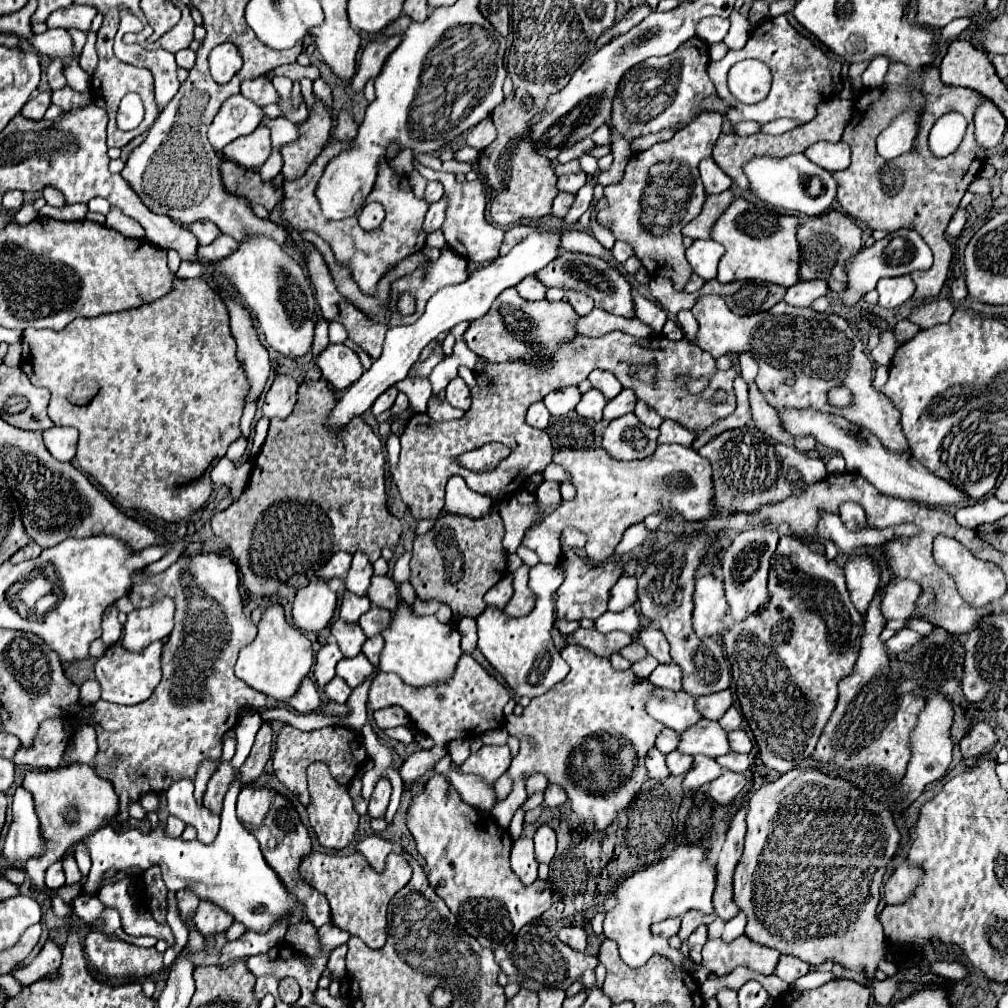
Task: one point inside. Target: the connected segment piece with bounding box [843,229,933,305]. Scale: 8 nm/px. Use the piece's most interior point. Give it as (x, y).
(899, 253)

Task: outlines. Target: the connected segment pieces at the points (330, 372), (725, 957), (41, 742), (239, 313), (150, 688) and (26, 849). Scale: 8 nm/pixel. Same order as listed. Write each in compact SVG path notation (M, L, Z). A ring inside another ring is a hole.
M329 343L317 355L315 361L317 361L319 369L321 369L321 375L335 389L345 389L363 375L363 367L359 363L357 353L353 349L349 349L349 347L345 347L345 345Z
M745 935L737 937L731 943L725 943L721 939L709 939L703 947L703 963L701 963L703 969L699 969L693 977L699 983L703 983L709 971L715 971L717 975L723 977L741 965L763 975L773 975L779 957L781 953L777 949L757 945L749 941Z
M51 719L49 723L41 725L41 731L37 735L37 743L33 749L23 749L17 751L15 763L31 765L37 769L55 769L59 767L61 753L65 749L67 741L67 731L61 719Z
M225 297L223 301L229 309L231 331L237 341L237 359L249 379L249 393L245 397L245 405L255 403L263 393L263 387L269 377L269 355L267 349L257 339L257 331L251 325L249 313L229 297Z
M161 641L151 643L145 651L139 655L131 655L131 651L125 651L121 643L111 645L105 655L95 663L95 677L101 683L101 699L119 703L119 705L137 705L145 699L151 697L155 687L161 681L161 667L159 667L159 657L161 657Z
M17 787L13 799L13 821L5 837L3 859L7 861L9 867L23 869L29 859L43 855L45 849L47 843L41 835L33 795L29 795L27 789Z

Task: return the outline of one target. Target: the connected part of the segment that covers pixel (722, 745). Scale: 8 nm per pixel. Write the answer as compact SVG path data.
M703 719L701 723L697 723L697 727L681 733L681 743L677 751L687 755L707 755L715 759L729 751L727 731L717 721Z

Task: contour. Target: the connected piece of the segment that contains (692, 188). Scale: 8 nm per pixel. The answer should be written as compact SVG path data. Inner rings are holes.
M701 113L689 127L677 131L673 139L631 155L623 179L605 187L607 207L597 213L599 225L609 223L609 231L615 239L633 247L635 257L641 259L649 275L655 277L663 273L673 283L675 291L683 291L691 275L681 229L701 213L705 189L699 177L699 163L711 157L721 125L723 115Z

